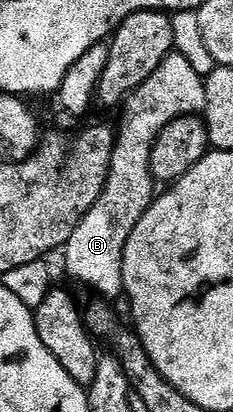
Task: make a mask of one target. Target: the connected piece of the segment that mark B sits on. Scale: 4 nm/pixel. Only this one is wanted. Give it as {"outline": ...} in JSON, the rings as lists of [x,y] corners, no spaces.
{"outline":[[[169,54],[166,60],[122,103],[124,115],[120,118],[120,130],[115,131],[110,172],[98,204],[86,212],[84,219],[74,228],[74,236],[63,246],[64,266],[76,282],[81,282],[104,300],[121,297],[124,294],[122,256],[134,224],[142,220],[148,205],[154,200],[152,186],[154,179],[150,172],[150,156],[156,138],[170,124],[184,114],[199,115],[206,104],[205,79],[194,68],[190,68],[186,56]]]}

